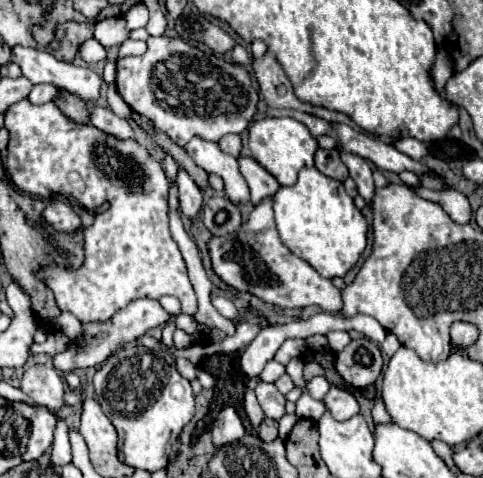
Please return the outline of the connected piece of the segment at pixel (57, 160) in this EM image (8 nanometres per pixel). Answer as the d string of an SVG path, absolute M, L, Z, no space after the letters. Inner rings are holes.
M22 100L20 104L8 108L4 126L10 132L6 170L20 190L42 198L66 194L86 210L94 212L102 204L110 204L106 212L96 216L92 226L84 228L86 256L84 264L78 270L58 270L57 273L56 268L64 268L58 264L38 268L38 277L54 292L60 310L72 312L80 322L98 322L108 320L108 316L112 316L120 308L126 308L136 298L158 300L170 294L180 300L184 314L196 314L196 294L188 280L184 258L168 228L168 180L160 162L154 160L144 146L140 146L136 140L120 140L104 134L92 124L76 124L66 118L54 102L34 106L28 104L28 100ZM120 180L130 182L132 186L140 184L140 188L136 188L136 192L128 192L128 188L124 188Z

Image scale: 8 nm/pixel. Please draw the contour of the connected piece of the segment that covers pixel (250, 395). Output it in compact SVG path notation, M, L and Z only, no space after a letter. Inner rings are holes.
M246 390L246 394L244 394L244 410L246 410L252 426L258 428L258 424L264 420L264 412L262 412L258 400L256 400L254 390Z

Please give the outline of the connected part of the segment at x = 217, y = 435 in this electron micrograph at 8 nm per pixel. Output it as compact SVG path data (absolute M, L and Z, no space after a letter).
M226 406L216 422L214 422L214 428L212 428L212 440L214 440L214 446L220 448L232 440L240 440L244 436L244 426L242 426L242 420L240 416L236 414L236 410L232 406Z

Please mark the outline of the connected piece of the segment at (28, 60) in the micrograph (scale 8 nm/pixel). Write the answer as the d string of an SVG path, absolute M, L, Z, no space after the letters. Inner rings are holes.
M12 48L12 62L22 68L22 74L32 84L54 84L68 90L82 100L96 100L100 96L100 76L90 68L80 68L70 62L60 62L52 54L34 54L32 48Z

